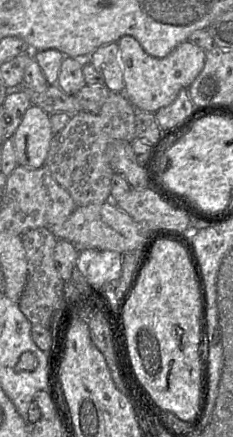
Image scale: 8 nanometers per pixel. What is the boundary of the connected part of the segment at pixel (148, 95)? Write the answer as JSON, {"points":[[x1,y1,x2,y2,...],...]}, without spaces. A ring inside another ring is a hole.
{"points":[[131,35,122,36,117,44,122,64,124,94,137,111,156,113,160,108,171,104,181,89,192,84,205,64,205,51,187,40,164,58,147,54]]}

